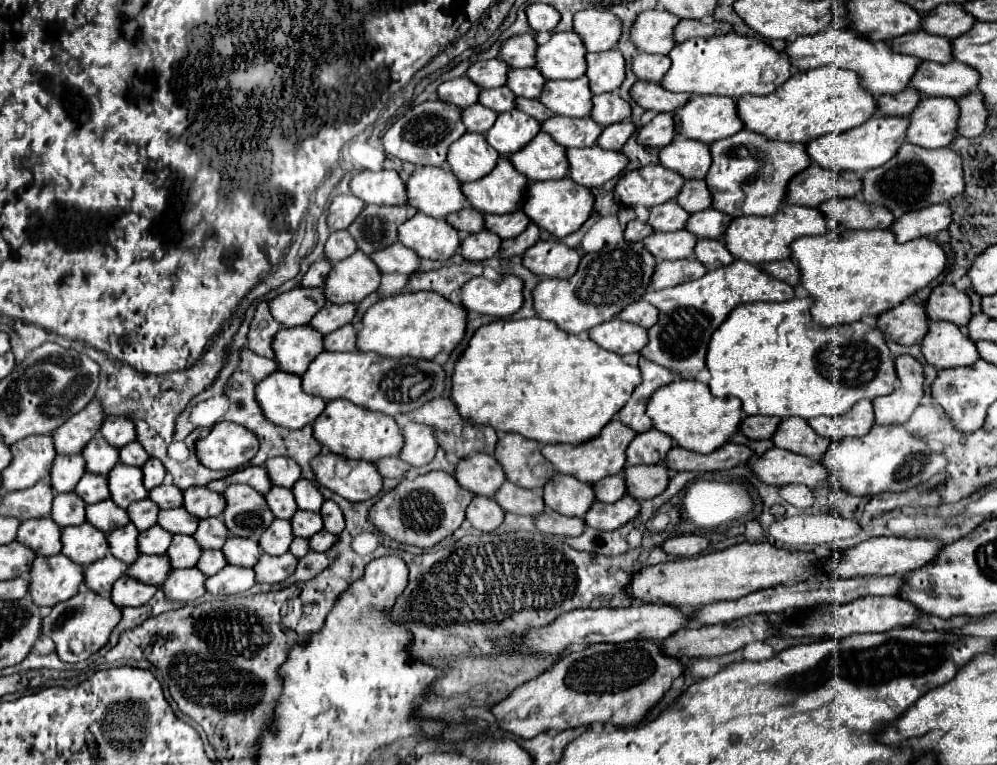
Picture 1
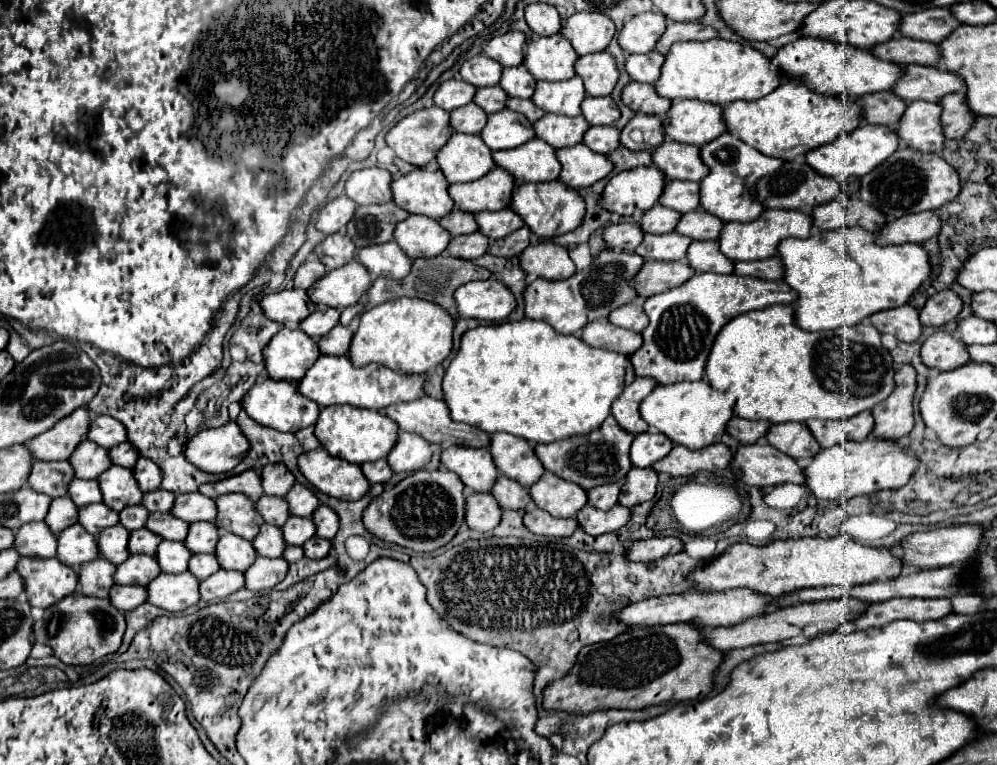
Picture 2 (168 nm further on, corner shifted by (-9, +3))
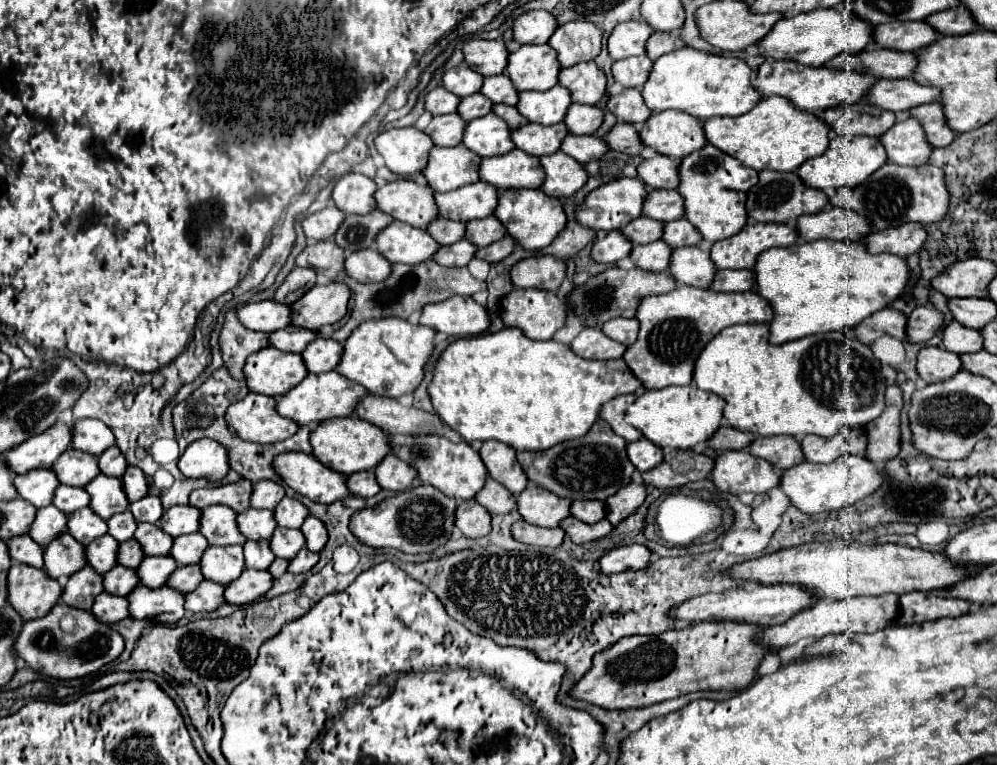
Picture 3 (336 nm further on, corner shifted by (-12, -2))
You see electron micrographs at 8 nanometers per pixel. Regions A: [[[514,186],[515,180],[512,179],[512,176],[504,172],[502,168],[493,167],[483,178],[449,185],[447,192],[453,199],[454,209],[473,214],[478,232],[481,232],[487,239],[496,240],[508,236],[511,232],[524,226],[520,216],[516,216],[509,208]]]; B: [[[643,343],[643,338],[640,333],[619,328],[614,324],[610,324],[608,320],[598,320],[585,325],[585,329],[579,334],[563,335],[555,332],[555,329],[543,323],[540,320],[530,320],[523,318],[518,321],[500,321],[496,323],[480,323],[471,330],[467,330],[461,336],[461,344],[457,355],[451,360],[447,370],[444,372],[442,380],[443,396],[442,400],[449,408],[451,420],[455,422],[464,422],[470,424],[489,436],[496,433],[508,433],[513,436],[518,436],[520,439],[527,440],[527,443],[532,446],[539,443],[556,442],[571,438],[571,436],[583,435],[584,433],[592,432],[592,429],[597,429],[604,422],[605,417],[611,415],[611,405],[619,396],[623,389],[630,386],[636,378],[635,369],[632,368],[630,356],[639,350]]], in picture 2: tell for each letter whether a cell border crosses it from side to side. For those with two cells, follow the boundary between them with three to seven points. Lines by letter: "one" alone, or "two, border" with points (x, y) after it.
A: two, border (508, 208), (503, 207), (493, 211), (482, 210), (474, 215)
B: two, border (579, 334), (589, 345), (607, 348), (610, 351), (618, 351), (629, 357)

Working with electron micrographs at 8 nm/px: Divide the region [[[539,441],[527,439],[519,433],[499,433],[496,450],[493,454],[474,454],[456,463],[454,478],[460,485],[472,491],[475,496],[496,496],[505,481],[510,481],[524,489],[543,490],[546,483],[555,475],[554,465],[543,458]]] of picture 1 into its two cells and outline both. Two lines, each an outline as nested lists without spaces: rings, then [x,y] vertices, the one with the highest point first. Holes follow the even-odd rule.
[[[499,433],[496,450],[493,453],[499,465],[506,473],[507,481],[515,483],[519,487],[532,490],[543,490],[546,483],[555,475],[554,465],[543,458],[542,446],[539,441],[527,439],[519,433]]]
[[[474,454],[456,463],[455,474],[457,482],[472,491],[475,496],[496,496],[496,492],[507,481],[506,473],[494,454]]]

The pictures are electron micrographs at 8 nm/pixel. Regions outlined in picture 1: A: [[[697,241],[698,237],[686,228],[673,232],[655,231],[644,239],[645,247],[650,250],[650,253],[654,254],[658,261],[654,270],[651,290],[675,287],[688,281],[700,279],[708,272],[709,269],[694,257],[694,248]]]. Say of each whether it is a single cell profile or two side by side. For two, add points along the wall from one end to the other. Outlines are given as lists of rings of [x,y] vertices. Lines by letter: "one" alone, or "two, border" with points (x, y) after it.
A: two, border (693, 257), (675, 259), (658, 261)

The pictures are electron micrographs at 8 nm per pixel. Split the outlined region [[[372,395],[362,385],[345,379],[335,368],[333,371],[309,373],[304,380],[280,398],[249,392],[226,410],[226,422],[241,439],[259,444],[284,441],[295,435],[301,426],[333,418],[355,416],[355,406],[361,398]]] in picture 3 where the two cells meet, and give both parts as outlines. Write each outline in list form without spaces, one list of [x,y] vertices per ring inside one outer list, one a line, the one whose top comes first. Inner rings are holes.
[[[335,368],[333,371],[322,374],[309,373],[294,389],[277,398],[275,408],[279,416],[290,418],[300,426],[308,426],[312,421],[321,422],[333,418],[355,416],[355,406],[367,395],[372,394],[367,392],[362,385],[355,384],[355,381],[345,379]]]
[[[249,392],[244,399],[240,399],[226,410],[226,422],[231,430],[241,439],[259,444],[276,443],[284,441],[295,435],[300,424],[287,417],[279,416],[275,408],[277,398],[265,394]]]

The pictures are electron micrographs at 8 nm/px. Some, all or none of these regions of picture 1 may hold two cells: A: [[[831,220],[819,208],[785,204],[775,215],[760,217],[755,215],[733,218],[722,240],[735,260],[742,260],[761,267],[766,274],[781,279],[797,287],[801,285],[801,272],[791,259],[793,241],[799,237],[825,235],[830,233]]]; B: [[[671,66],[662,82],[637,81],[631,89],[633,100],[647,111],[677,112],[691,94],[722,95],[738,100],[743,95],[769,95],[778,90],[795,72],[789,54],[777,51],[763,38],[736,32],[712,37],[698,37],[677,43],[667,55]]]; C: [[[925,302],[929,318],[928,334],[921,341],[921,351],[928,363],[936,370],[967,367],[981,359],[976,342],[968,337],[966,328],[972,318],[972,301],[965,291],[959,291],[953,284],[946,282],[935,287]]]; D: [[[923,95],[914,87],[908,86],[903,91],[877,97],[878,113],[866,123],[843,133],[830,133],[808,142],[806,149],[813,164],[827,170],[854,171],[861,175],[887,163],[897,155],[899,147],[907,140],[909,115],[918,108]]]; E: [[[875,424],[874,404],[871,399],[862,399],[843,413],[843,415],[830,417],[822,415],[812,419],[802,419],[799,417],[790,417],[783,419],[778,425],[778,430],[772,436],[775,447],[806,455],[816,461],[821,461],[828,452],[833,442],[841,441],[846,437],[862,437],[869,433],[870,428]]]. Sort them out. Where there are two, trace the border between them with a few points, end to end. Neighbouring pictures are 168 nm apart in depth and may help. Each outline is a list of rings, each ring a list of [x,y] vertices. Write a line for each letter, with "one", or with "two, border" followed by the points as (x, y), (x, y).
A: two, border (790, 259), (784, 258), (757, 265)
B: two, border (659, 84), (668, 90), (690, 94)
C: two, border (929, 320), (949, 320), (965, 329)
D: two, border (878, 113), (898, 114), (908, 117)
E: two, border (807, 420), (820, 435), (829, 437), (833, 441)

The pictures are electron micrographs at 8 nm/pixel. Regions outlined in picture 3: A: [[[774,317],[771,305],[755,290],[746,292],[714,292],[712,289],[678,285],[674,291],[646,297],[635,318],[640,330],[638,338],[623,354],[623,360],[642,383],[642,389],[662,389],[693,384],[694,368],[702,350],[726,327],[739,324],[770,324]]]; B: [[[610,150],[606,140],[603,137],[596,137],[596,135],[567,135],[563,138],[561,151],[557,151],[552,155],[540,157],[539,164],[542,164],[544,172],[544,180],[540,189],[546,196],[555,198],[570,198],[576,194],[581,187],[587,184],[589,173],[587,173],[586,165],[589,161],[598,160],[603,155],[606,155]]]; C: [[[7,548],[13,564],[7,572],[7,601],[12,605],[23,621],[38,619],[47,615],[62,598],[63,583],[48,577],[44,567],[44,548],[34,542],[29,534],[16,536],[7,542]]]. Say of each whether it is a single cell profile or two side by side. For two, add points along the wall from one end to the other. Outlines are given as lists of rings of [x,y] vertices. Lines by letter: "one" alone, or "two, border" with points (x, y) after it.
A: one
B: two, border (561, 150), (573, 158), (584, 166)
C: two, border (13, 562), (17, 561), (42, 568)

